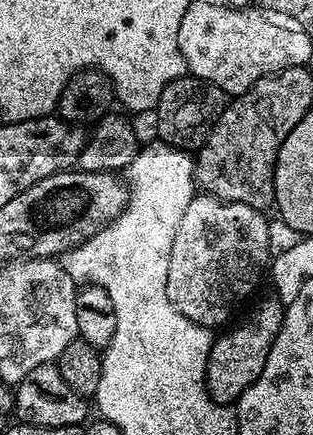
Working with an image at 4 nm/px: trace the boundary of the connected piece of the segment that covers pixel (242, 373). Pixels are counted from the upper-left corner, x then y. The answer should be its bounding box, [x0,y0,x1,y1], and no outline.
[205,301,285,406]

